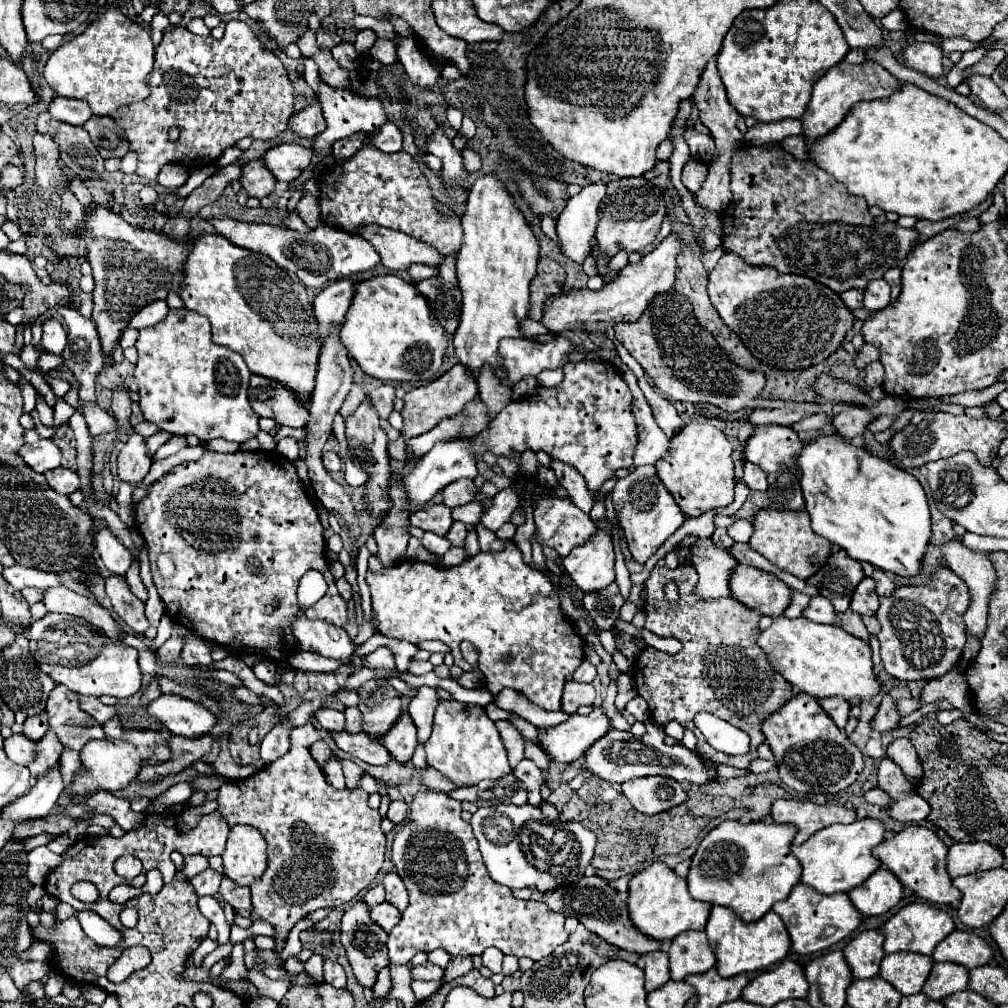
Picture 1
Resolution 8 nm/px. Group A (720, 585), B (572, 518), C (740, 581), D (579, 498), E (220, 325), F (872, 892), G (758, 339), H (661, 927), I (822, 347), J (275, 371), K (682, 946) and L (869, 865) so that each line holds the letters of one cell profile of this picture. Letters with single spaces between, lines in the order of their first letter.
A
B
C
D
E J
F
G I
H
K
L

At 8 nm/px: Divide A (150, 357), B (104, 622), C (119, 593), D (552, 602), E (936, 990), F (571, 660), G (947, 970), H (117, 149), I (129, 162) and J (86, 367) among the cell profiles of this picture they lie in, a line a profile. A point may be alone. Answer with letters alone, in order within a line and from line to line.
A
B
C
D F
E G
H
I
J

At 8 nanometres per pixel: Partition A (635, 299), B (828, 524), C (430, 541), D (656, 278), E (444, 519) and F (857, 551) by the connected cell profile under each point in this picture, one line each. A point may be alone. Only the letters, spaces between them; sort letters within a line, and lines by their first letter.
A D
B F
C
E

